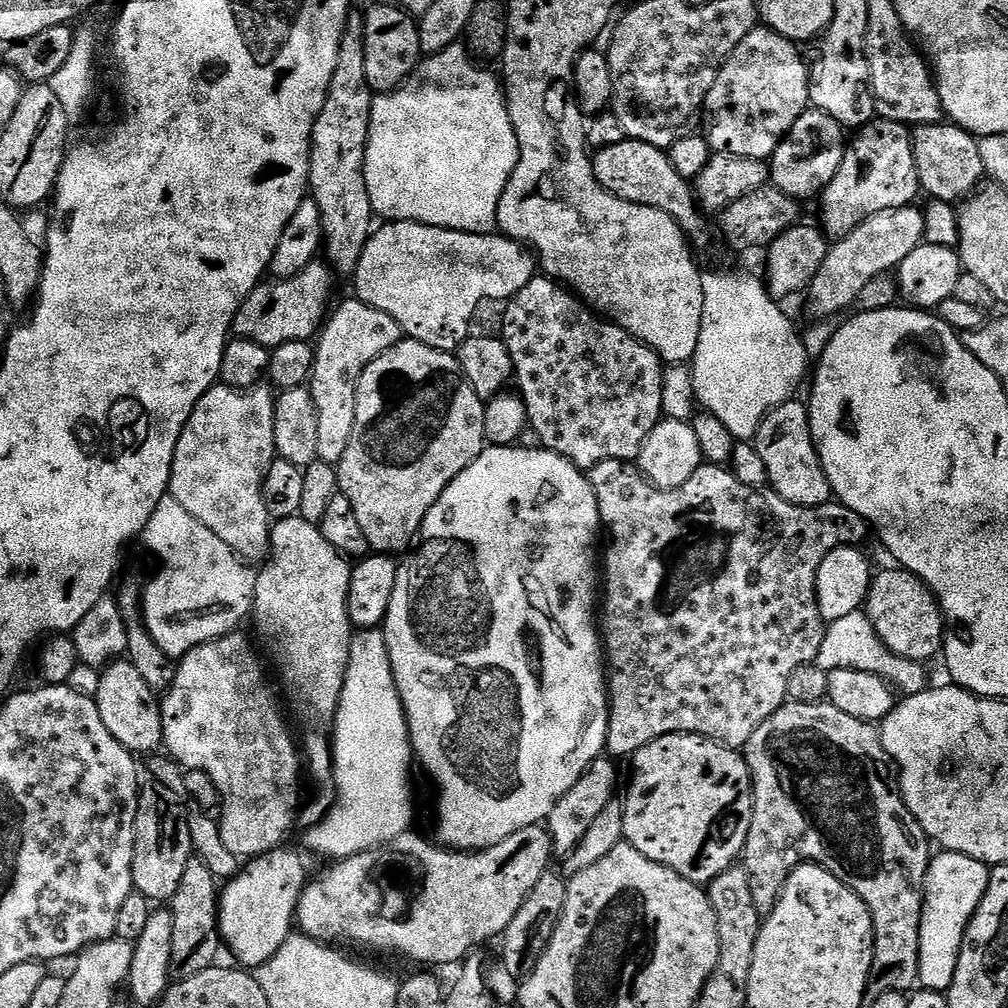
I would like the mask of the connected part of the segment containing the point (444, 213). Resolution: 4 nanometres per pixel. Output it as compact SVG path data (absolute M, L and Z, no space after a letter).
M454 43L448 49L442 50L436 55L429 55L421 59L413 70L412 75L394 89L377 95L372 101L372 113L370 114L370 130L368 131L368 189L370 190L370 202L373 213L382 217L385 221L409 220L414 223L424 223L426 226L449 228L452 231L472 232L474 235L486 235L497 231L496 215L498 214L498 202L502 198L502 190L506 190L506 182L514 174L514 170L520 161L520 147L518 138L514 134L514 126L510 122L508 105L504 95L501 81L492 72L487 72L487 67L474 62L467 47Z

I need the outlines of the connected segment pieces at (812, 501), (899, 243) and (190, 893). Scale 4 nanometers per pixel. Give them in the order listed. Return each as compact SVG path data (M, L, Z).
M793 398L773 408L760 424L754 446L766 465L771 491L777 492L786 502L803 508L817 508L833 499L832 487L824 473L820 455L816 453L816 443L812 441L808 406L803 399Z
M909 206L884 210L873 216L867 216L856 228L845 232L829 247L826 258L816 266L816 273L810 287L807 289L808 308L816 316L836 316L844 312L883 272L899 269L900 263L919 244L924 243L924 214L919 207Z
M195 858L186 862L182 882L170 901L170 911L173 917L173 941L169 978L175 982L194 978L194 974L202 974L202 970L213 967L215 954L222 947L217 925L204 921L215 921L218 916L218 881L214 874L210 874L210 870L206 870L206 862Z

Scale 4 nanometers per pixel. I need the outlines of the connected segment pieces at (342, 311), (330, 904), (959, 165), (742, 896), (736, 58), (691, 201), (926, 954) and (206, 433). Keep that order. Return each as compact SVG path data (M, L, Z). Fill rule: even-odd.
M349 298L327 317L314 344L316 361L312 363L310 391L318 410L318 454L316 459L327 464L339 465L346 446L350 446L350 434L354 434L354 406L356 387L370 362L390 346L402 339L398 322L390 315L376 310L362 301Z
M540 824L526 826L522 830L518 830L518 834L510 834L510 838L489 848L484 848L480 852L458 852L436 842L431 844L426 837L419 836L416 830L409 830L398 838L394 838L389 844L383 844L381 848L371 848L369 852L351 856L349 860L333 863L333 868L326 869L317 880L309 879L304 885L304 891L300 893L299 902L296 903L295 923L298 925L299 931L310 937L311 940L336 942L332 940L352 939L354 943L361 944L364 948L381 948L384 952L397 952L398 955L405 956L408 960L417 960L420 963L417 965L420 966L432 966L428 964L454 964L456 966L469 954L483 949L482 946L487 940L494 939L495 941L503 935L515 914L521 909L530 890L534 889L544 872L549 871L551 864L548 863L551 860L554 860L552 839L549 838L547 827Z
M917 124L911 129L914 166L923 195L932 200L959 205L968 199L985 179L980 140L957 124Z
M730 868L724 872L709 884L708 893L718 922L719 966L724 968L724 976L720 976L720 980L716 980L716 984L712 984L712 992L728 992L728 988L736 988L736 992L740 992L740 980L736 980L736 976L732 976L732 980L728 980L728 976L732 972L732 965L736 967L750 966L750 962L753 960L753 944L761 926L762 917L754 906L748 876L745 875L743 869ZM724 980L728 980L728 984L724 984Z
M757 26L728 56L720 68L718 78L704 103L703 123L708 124L706 139L713 153L734 154L738 158L767 161L780 145L786 133L798 122L803 112L809 111L809 65L800 57L797 41L787 40L767 26Z
M625 138L617 145L599 149L592 161L592 169L601 186L619 200L657 208L673 216L693 249L699 250L711 242L712 236L704 221L706 216L696 202L693 185L684 180L678 170L674 170L665 149Z
M940 850L929 859L924 883L924 905L922 906L922 922L920 923L920 967L918 977L924 988L929 988L929 993L944 994L952 985L954 970L958 966L958 954L964 941L964 932L968 928L970 918L978 910L980 900L988 885L989 865L981 860L972 860L966 854L958 854L947 850Z
M217 382L198 398L198 406L190 414L178 446L174 450L174 462L168 490L178 506L186 514L194 514L206 530L214 530L230 550L245 562L263 561L270 551L270 517L264 501L264 479L273 460L277 459L274 442L274 406L276 396L268 386L255 388L231 388Z

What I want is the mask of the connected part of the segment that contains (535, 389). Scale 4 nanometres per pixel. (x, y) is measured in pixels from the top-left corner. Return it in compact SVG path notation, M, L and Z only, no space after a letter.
M536 274L522 290L512 296L503 305L504 308L504 332L502 339L504 345L510 350L512 359L512 370L514 373L514 384L518 389L518 395L523 400L528 411L528 423L531 431L536 431L536 436L541 445L550 452L557 452L562 458L566 458L575 468L587 470L598 466L598 462L607 460L635 461L640 455L642 446L650 438L650 430L659 424L663 413L663 380L665 365L659 354L653 348L648 348L641 342L635 340L626 330L622 330L617 324L601 318L593 309L587 307L583 300L577 298L567 287L561 286L557 281L543 275Z

